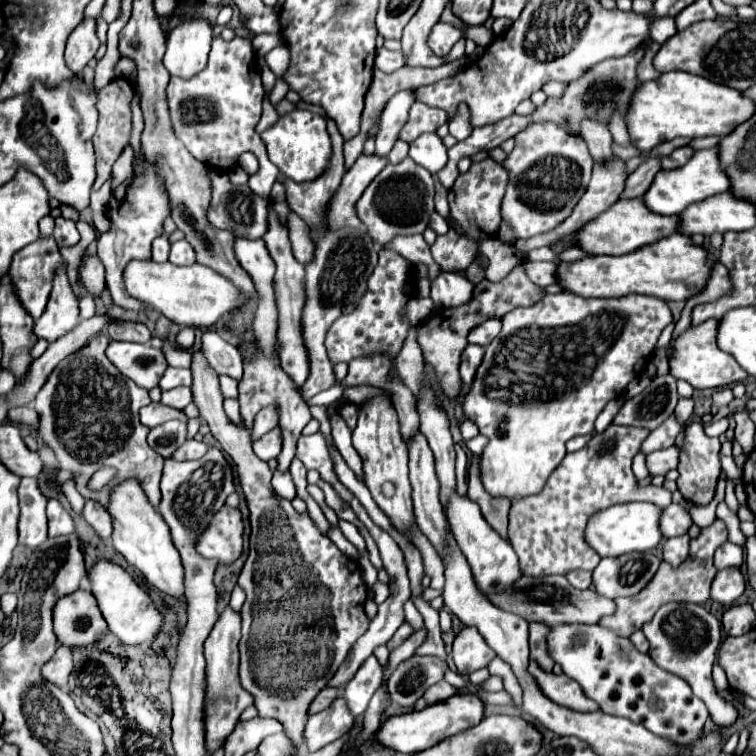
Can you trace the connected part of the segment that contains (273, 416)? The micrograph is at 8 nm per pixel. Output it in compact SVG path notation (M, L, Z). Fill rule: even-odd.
M267 406L257 412L253 428L251 428L251 438L257 440L263 434L267 434L269 430L273 430L275 426L277 426L277 410L273 410L273 406Z

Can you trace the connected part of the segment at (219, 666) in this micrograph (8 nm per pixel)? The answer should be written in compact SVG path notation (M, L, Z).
M229 606L217 616L217 622L205 640L205 660L207 660L207 696L205 696L205 738L209 746L209 754L223 744L223 740L233 732L239 716L245 708L255 704L255 698L243 690L239 684L239 648L237 642L241 638L241 616L233 612Z

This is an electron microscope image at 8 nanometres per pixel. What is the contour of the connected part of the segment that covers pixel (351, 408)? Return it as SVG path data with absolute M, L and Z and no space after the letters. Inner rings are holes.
M345 402L345 406L341 406L339 414L341 414L341 418L343 418L345 422L347 422L349 430L353 430L353 428L355 428L355 424L357 424L357 414L359 414L359 406L357 406L357 404L351 404L351 402Z

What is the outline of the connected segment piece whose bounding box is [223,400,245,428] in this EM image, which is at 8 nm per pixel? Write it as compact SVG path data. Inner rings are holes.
M225 400L223 406L225 406L227 416L229 416L239 428L245 428L245 424L243 424L243 420L241 420L241 414L239 414L239 402L237 402L237 400Z

